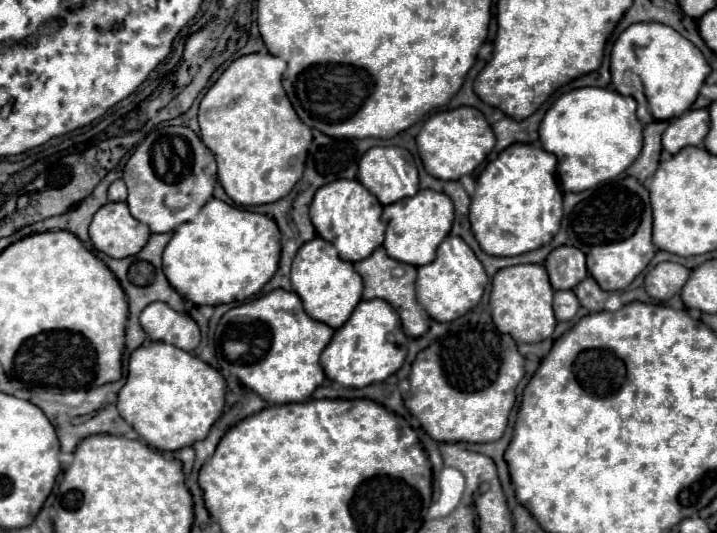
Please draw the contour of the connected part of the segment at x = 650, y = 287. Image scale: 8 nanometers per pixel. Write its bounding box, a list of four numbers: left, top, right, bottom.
[645,262,689,300]

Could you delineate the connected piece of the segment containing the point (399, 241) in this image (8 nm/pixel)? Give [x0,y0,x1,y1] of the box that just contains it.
[381,190,453,266]

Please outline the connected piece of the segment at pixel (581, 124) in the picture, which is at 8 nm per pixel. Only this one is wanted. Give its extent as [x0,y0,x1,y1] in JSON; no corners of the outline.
[539,88,643,192]

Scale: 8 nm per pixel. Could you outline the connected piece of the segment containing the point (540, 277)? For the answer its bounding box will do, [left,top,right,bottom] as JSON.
[491,264,555,342]

